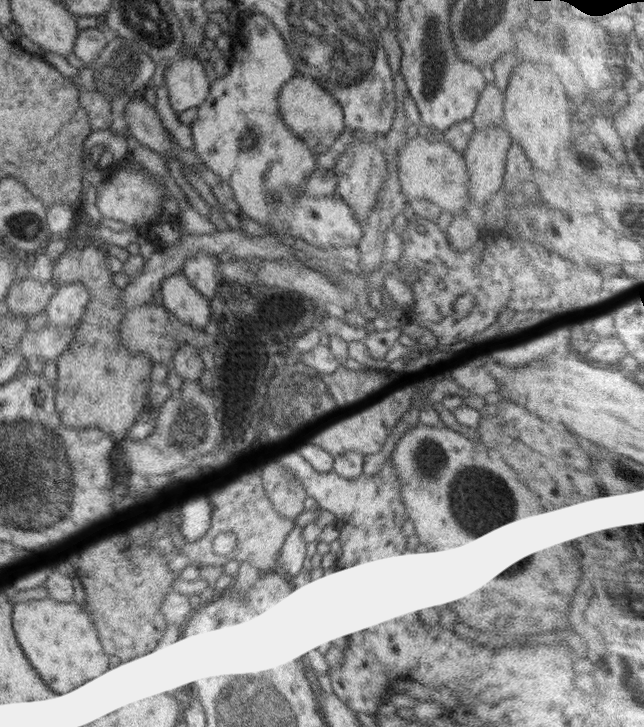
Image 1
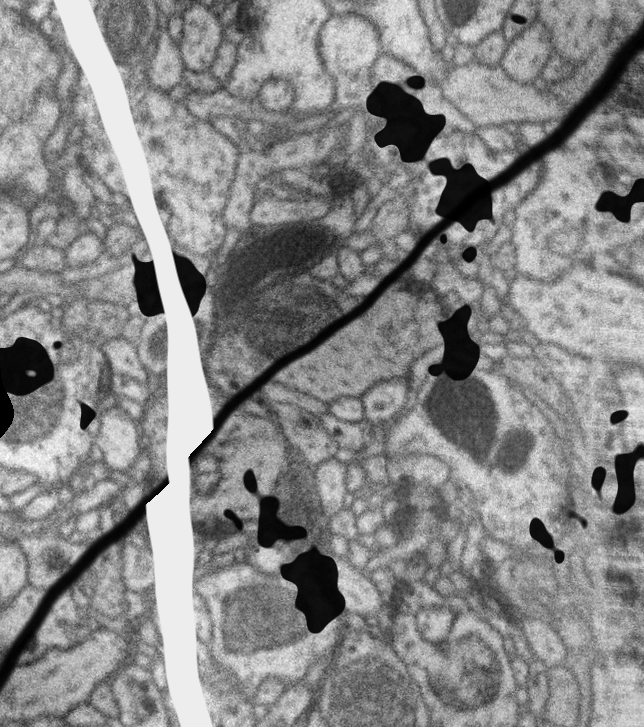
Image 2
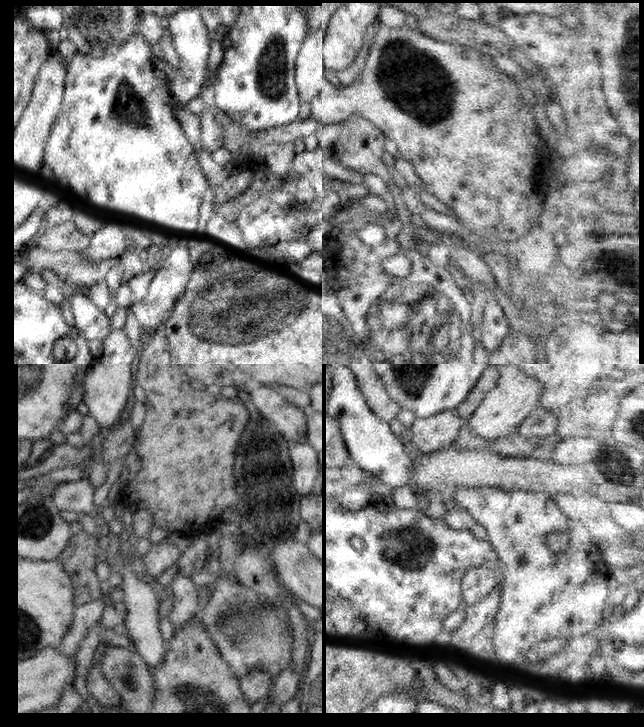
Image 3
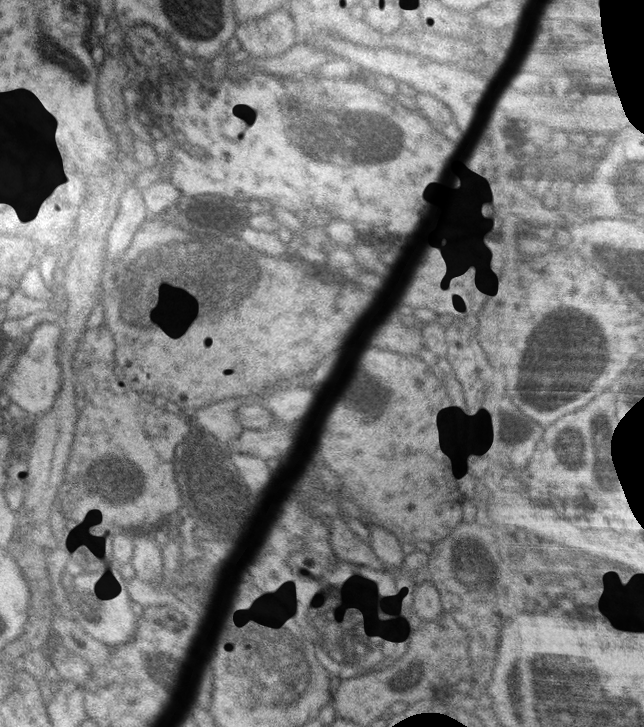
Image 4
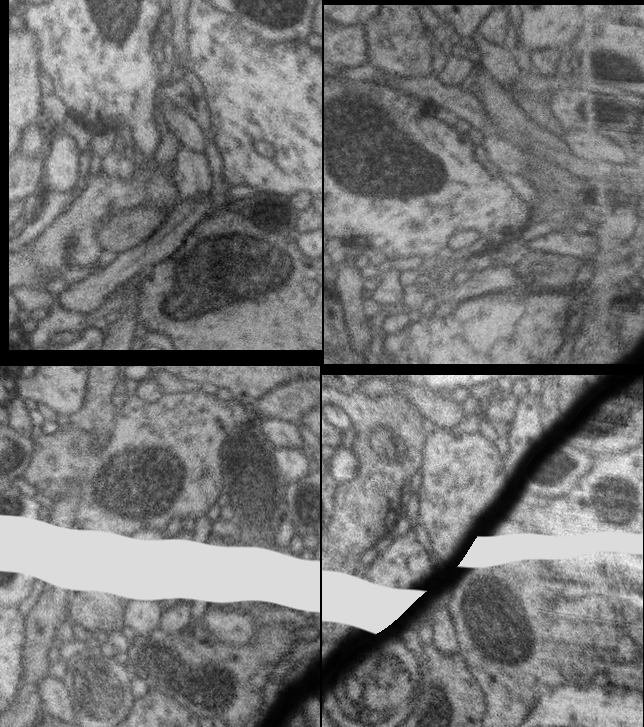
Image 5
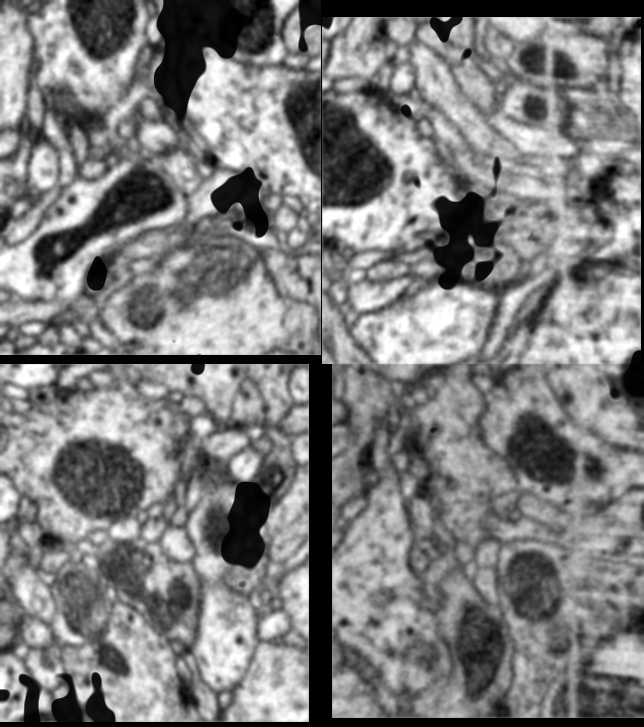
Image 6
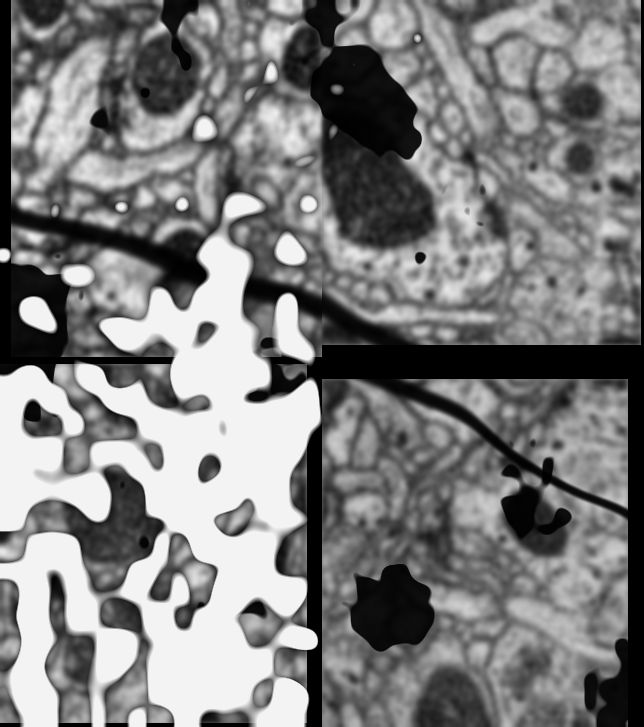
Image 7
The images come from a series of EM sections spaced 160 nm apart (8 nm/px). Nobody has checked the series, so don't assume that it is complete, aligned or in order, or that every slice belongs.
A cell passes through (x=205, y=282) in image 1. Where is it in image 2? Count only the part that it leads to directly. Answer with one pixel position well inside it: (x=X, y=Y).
(x=309, y=150)

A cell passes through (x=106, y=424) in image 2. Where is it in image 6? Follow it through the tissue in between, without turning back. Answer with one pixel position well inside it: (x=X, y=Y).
(x=26, y=368)

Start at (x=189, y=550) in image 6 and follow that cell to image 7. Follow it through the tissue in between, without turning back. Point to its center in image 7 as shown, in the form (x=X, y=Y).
(x=195, y=574)

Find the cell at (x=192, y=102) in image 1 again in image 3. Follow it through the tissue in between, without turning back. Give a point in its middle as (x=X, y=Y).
(x=190, y=36)

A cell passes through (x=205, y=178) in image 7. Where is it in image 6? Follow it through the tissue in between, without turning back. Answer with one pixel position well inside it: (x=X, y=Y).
(x=178, y=164)

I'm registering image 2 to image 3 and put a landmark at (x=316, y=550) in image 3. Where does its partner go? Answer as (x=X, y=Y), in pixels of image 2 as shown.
(x=342, y=548)

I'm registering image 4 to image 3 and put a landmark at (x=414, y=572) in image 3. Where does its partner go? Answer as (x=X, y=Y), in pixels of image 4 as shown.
(x=389, y=159)

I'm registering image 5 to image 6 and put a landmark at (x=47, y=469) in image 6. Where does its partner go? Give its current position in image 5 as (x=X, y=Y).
(x=66, y=483)

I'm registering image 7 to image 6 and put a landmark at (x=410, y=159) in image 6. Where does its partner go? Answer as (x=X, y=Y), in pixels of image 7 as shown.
(x=463, y=207)

